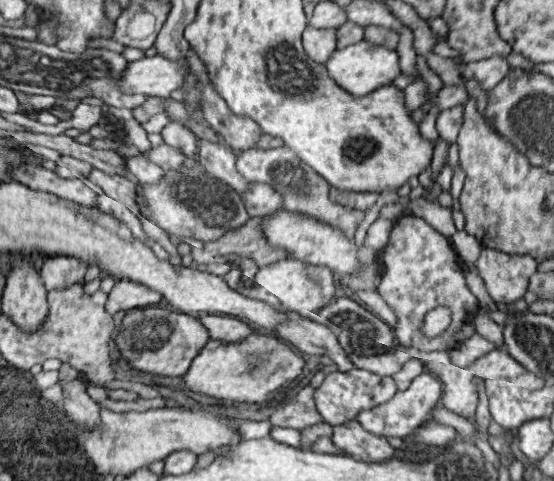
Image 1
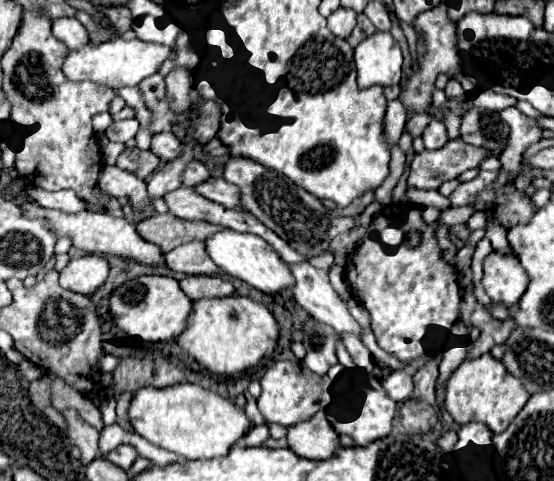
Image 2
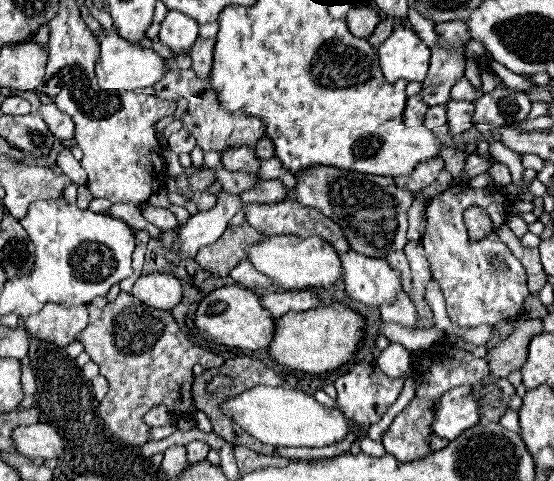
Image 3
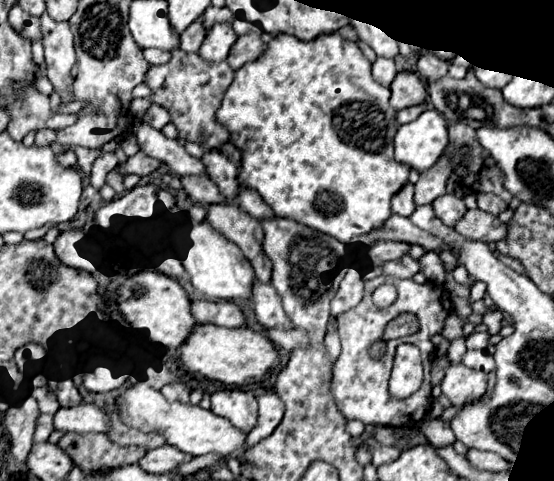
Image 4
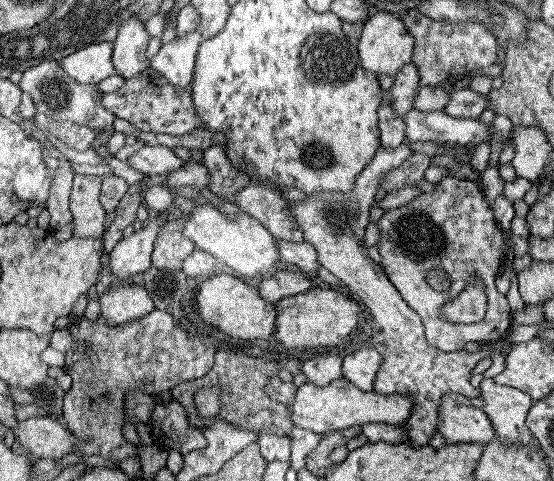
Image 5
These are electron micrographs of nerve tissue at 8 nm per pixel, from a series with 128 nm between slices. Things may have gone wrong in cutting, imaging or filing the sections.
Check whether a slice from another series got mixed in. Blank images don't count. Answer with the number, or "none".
none

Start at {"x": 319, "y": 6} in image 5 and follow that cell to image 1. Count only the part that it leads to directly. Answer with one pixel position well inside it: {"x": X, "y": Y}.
{"x": 327, "y": 15}

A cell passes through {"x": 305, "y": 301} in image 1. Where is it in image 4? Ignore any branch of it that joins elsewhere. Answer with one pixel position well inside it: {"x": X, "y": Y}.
{"x": 218, "y": 271}

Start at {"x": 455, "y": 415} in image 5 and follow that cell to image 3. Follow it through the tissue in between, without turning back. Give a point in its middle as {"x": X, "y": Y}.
{"x": 457, "y": 412}

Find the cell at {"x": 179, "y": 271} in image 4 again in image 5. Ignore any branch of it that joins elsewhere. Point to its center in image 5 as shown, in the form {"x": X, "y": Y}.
{"x": 201, "y": 264}

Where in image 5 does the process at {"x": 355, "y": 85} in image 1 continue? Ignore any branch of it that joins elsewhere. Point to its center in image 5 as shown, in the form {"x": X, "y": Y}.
{"x": 385, "y": 46}

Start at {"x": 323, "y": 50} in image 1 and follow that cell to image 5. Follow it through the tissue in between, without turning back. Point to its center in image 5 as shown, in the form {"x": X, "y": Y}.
{"x": 347, "y": 6}

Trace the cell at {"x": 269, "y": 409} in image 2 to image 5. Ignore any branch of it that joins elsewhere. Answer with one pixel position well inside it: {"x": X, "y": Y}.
{"x": 326, "y": 369}

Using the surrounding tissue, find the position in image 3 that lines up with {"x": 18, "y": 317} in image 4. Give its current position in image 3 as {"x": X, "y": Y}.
{"x": 134, "y": 379}

